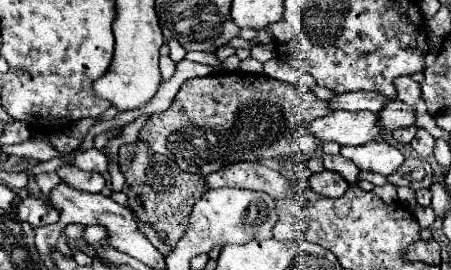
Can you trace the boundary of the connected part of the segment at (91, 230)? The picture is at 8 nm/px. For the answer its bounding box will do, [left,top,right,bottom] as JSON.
[83,225,105,245]

